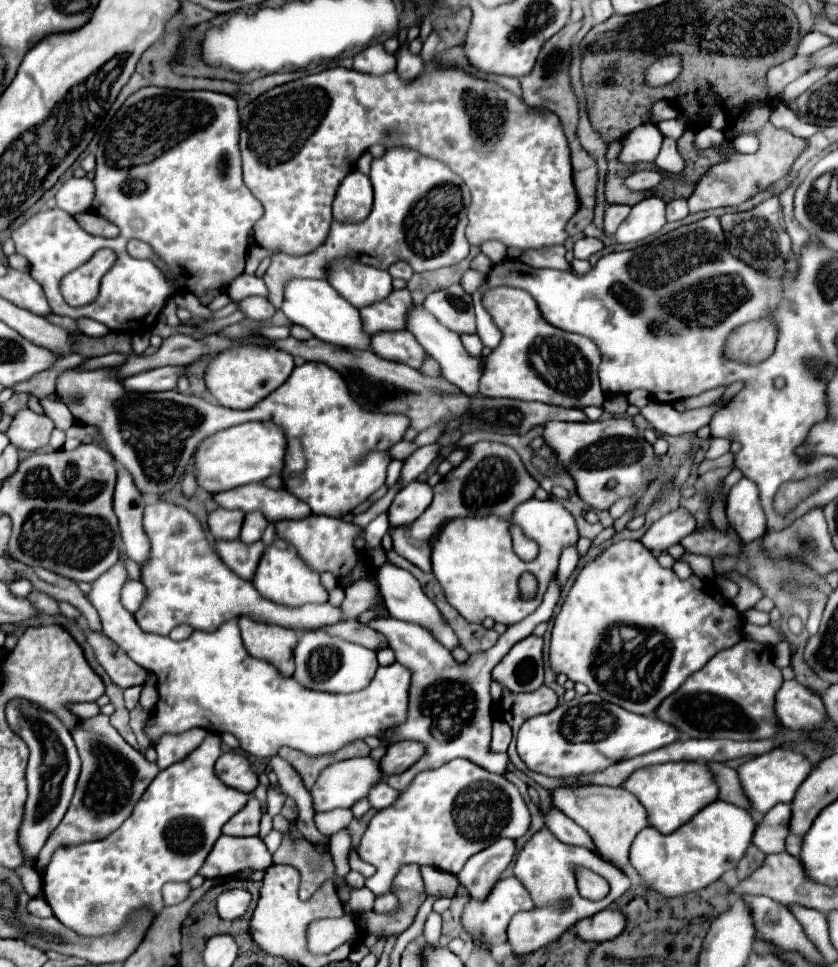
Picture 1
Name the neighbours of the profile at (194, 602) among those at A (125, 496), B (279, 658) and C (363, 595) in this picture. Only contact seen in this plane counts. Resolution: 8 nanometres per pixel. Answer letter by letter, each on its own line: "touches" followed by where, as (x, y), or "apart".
A: touches (146, 535)
B: touches (267, 623)
C: touches (341, 611)

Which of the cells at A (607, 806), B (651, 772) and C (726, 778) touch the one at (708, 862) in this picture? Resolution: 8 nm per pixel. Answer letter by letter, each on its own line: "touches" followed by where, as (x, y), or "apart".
A: touches (632, 842)
B: touches (683, 823)
C: touches (734, 803)

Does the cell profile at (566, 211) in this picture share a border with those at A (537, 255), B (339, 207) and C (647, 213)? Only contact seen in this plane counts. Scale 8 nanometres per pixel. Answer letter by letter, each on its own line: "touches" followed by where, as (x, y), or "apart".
A: touches (542, 246)
B: touches (336, 192)
C: apart

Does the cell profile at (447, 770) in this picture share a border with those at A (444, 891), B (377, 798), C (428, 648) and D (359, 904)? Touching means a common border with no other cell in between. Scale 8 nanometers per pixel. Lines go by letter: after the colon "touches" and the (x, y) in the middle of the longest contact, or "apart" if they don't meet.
A: touches (438, 869)
B: touches (391, 803)
C: touches (449, 761)
D: touches (370, 891)

